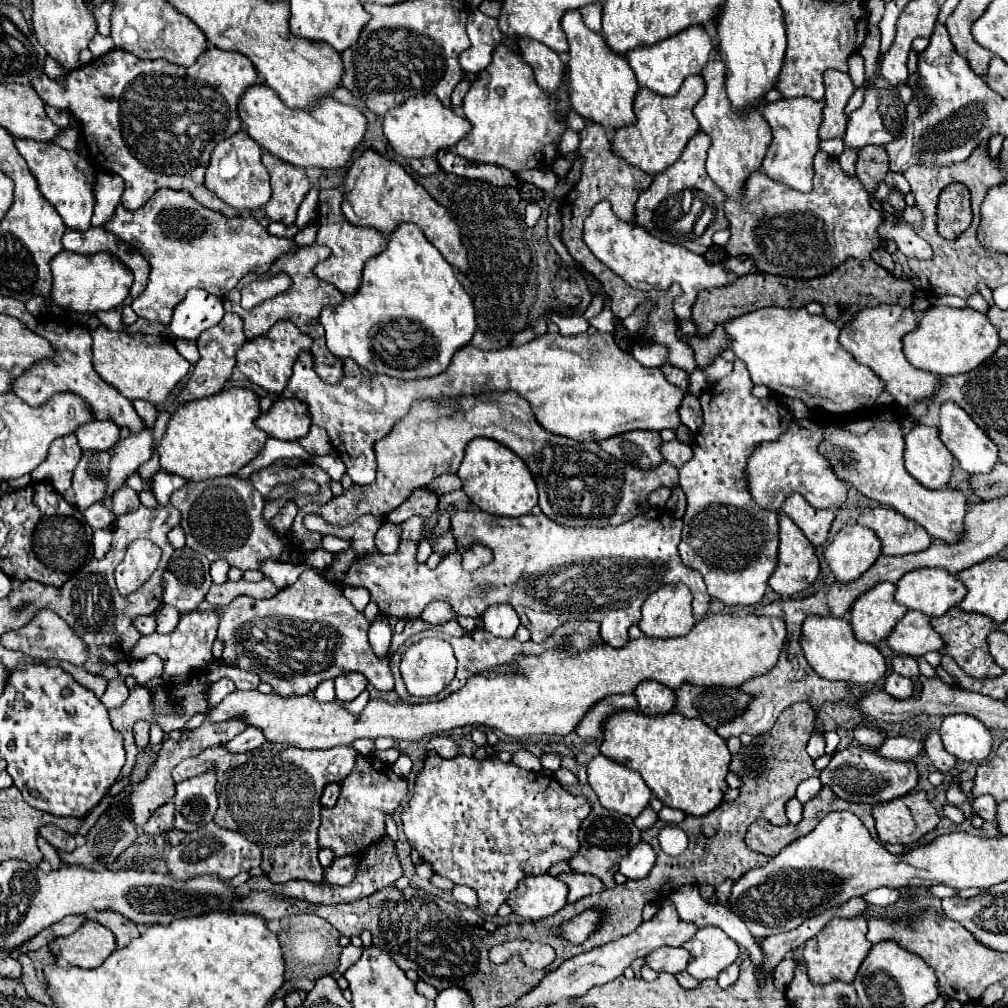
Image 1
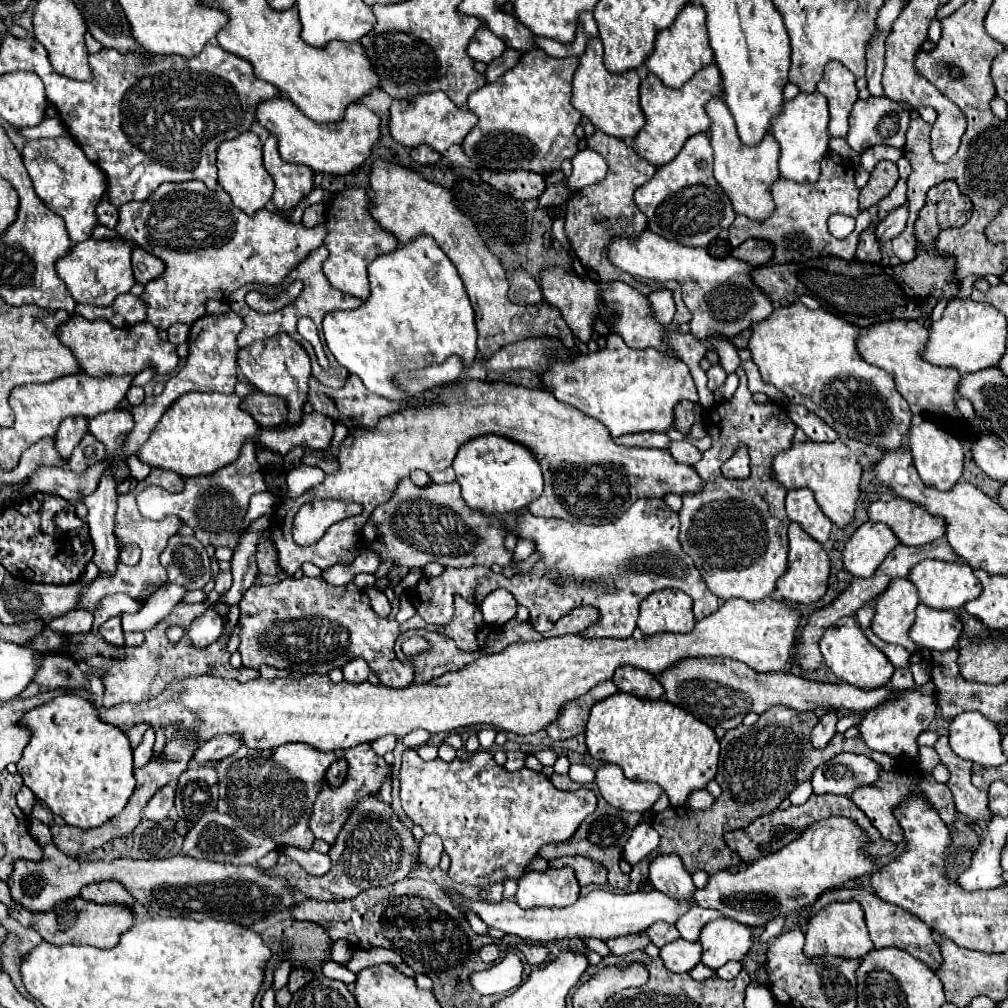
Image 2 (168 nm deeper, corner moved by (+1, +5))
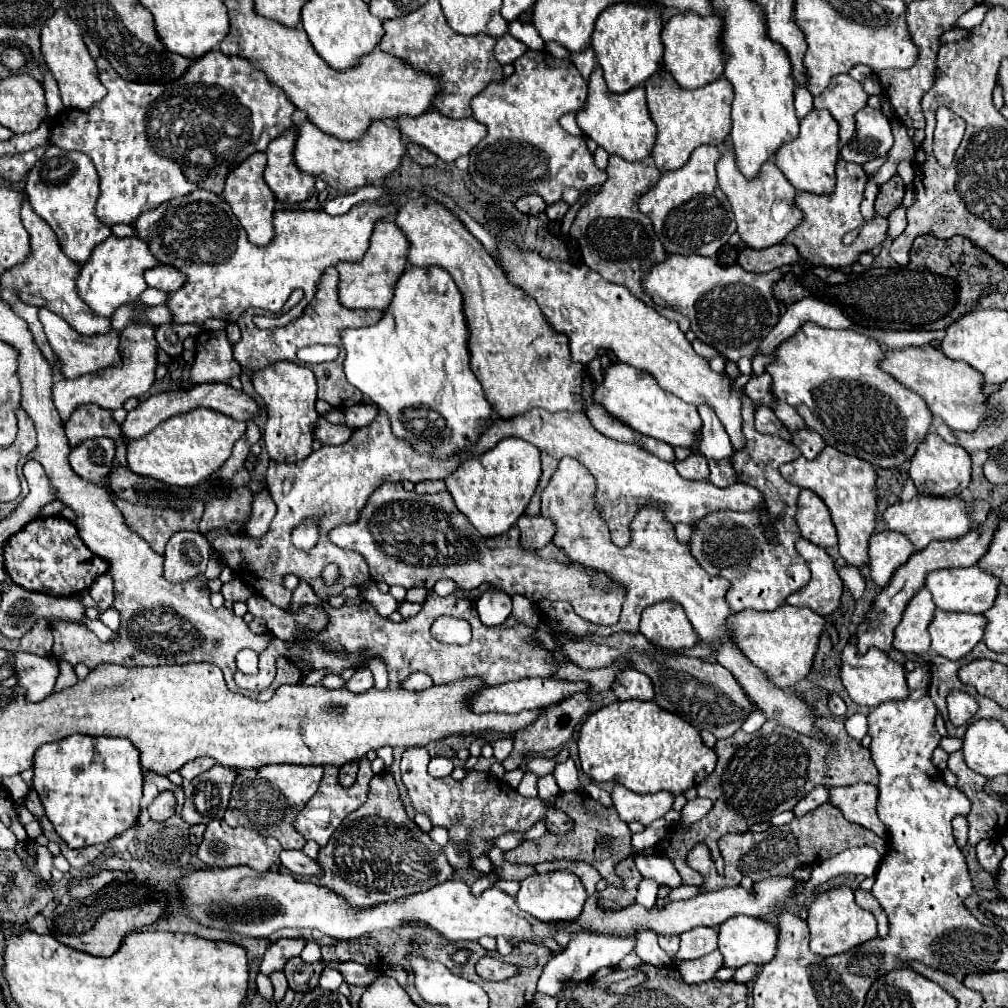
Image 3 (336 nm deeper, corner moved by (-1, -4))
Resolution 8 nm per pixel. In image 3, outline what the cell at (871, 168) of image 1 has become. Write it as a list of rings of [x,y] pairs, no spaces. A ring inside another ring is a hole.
[[[895,175],[887,183],[883,183],[879,187],[879,195],[875,199],[875,211],[877,211],[877,215],[887,217],[903,201],[903,195],[905,195],[905,185],[903,185],[903,181],[901,181],[899,175]]]

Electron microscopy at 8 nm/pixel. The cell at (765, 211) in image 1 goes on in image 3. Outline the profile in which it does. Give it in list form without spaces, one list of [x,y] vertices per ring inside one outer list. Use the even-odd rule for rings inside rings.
[[[839,159],[835,173],[837,173],[837,185],[835,185],[833,193],[829,193],[829,195],[797,193],[795,195],[795,207],[803,213],[803,219],[801,219],[799,227],[795,227],[783,239],[783,243],[795,245],[799,255],[813,265],[827,265],[827,267],[841,269],[841,267],[849,267],[849,265],[857,263],[861,253],[875,249],[877,245],[881,245],[887,239],[887,219],[875,217],[871,221],[865,221],[859,213],[863,187],[867,183],[867,175],[861,169],[861,165]],[[857,227],[861,229],[859,237],[851,245],[843,245],[843,241],[841,241],[843,235]]]

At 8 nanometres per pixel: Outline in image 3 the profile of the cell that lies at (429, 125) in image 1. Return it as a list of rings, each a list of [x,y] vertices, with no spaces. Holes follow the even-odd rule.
[[[427,109],[423,115],[417,115],[417,117],[403,115],[397,121],[399,121],[399,131],[401,131],[401,135],[407,137],[407,141],[429,149],[431,153],[435,153],[443,161],[455,161],[457,157],[467,155],[487,135],[485,125],[479,123],[477,119],[473,119],[473,117],[453,119],[453,117],[441,115],[439,109]]]

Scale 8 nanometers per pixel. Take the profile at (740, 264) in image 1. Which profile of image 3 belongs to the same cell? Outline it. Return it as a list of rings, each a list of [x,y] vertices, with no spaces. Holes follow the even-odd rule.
[[[779,243],[775,247],[765,247],[765,249],[745,247],[739,253],[739,265],[745,271],[753,271],[753,273],[781,269],[781,267],[795,263],[797,259],[799,259],[797,249],[793,245],[785,245],[785,243]]]

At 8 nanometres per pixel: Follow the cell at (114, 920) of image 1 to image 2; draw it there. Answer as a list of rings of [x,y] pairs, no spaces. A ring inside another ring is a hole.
[[[101,880],[81,888],[81,896],[93,902],[123,902],[125,906],[133,908],[133,896],[127,888],[115,880]]]

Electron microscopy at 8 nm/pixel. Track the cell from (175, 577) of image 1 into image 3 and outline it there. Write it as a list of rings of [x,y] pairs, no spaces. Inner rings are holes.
[[[175,533],[165,547],[165,579],[171,583],[185,583],[203,575],[209,561],[209,549],[201,533]]]

